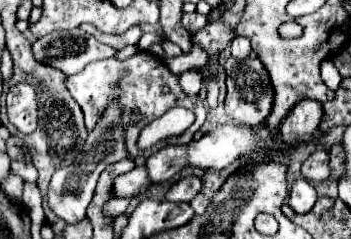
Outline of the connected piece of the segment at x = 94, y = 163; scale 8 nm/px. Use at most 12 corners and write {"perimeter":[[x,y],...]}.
{"perimeter":[[118,97],[76,161],[52,175],[50,209],[86,217],[100,173],[128,157]]}

